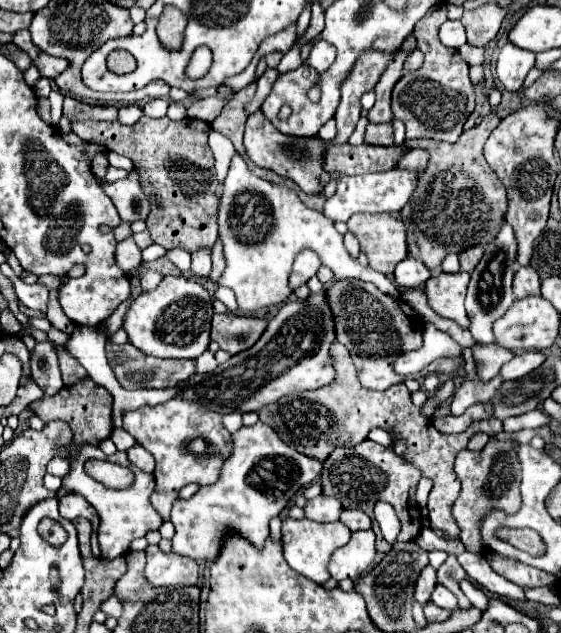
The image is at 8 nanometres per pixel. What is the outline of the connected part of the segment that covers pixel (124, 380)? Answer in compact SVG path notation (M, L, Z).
M106 344L108 352L108 362L110 368L114 370L118 382L126 390L138 390L138 388L170 388L194 374L194 362L192 360L162 360L162 358L152 358L136 350L132 344Z

